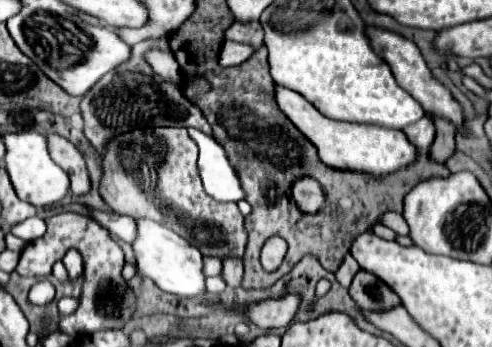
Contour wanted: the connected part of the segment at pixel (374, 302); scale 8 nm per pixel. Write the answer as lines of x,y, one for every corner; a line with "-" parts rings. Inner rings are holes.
360,270
354,276
350,286
350,296
364,312
384,312
402,306
402,300
396,296
396,292
392,292
388,284
384,284
366,270

